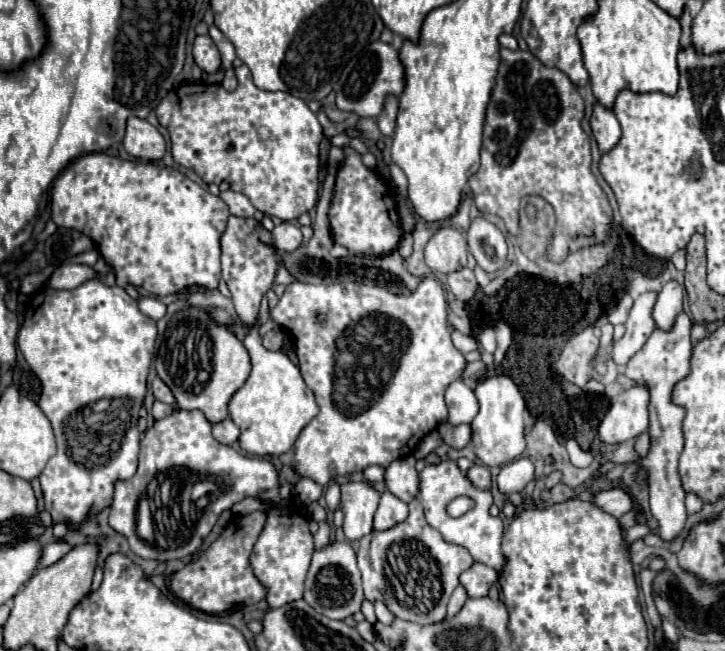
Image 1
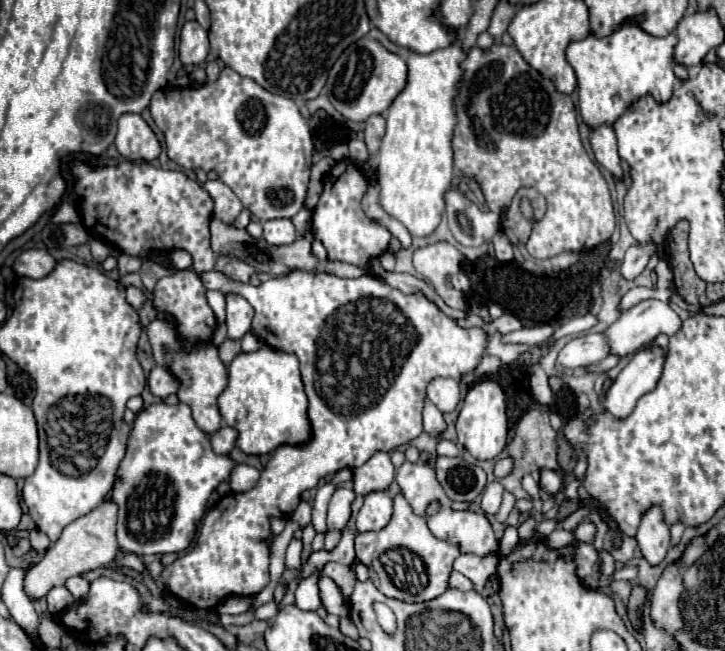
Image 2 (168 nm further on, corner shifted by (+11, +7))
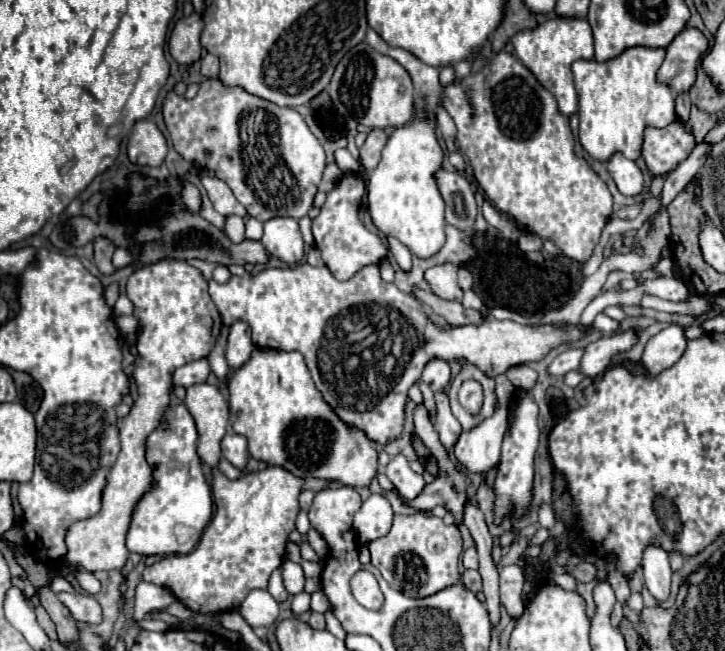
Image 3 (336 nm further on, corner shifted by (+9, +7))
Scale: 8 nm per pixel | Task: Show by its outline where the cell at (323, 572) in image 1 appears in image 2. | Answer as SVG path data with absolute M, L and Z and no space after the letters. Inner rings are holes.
M315 572L309 578L299 582L299 586L295 590L295 604L297 604L297 608L301 608L301 610L317 610L321 606L317 580L319 580L319 572Z

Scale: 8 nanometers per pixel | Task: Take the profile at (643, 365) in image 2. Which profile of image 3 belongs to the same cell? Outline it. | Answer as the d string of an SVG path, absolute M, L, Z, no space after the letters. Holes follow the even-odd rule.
M669 326L655 334L641 356L641 366L645 368L647 376L657 376L663 370L671 368L685 350L685 336L681 326Z

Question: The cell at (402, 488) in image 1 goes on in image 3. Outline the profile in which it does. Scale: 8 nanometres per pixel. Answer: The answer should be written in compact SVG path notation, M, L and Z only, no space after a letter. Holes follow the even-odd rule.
M253 348L251 358L233 372L229 380L229 410L231 410L231 428L249 442L249 454L255 460L283 466L295 476L303 478L329 478L351 488L369 486L377 476L379 452L373 442L367 442L365 434L343 426L327 402L323 402L319 390L311 382L311 374L305 366L305 360L299 352L283 352L271 348Z

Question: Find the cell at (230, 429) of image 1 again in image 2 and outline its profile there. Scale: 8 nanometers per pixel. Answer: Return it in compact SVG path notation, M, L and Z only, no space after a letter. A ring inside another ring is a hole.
M223 426L219 432L215 432L211 436L211 444L217 454L229 454L235 446L235 440L237 440L237 430L233 430L229 426Z

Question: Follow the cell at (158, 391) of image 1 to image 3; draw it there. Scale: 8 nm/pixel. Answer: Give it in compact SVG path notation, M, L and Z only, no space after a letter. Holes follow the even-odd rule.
M201 358L201 360L195 360L195 362L189 362L181 368L177 368L173 372L173 386L183 386L183 388L189 388L193 384L199 384L199 382L205 382L207 376L211 374L211 366L209 366L209 360L207 358Z

